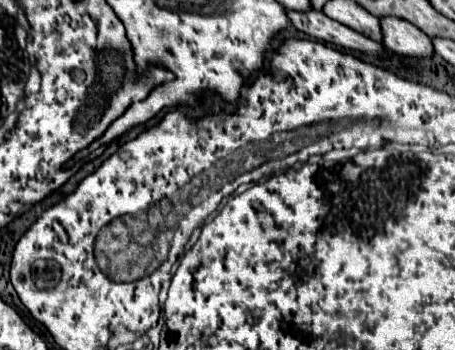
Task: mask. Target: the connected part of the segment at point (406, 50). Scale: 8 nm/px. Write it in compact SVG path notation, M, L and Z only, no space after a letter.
M381 18L381 28L383 28L383 44L401 56L411 56L411 58L433 58L435 48L429 36L425 36L417 26L409 24L407 20L401 18Z

